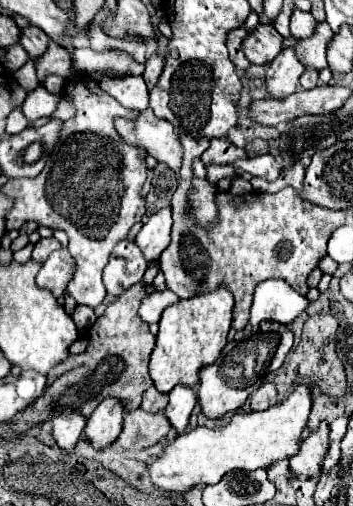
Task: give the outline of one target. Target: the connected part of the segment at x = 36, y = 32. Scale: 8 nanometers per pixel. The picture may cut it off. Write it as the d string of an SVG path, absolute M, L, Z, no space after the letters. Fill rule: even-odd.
M26 26L20 30L20 44L24 46L24 50L30 54L30 58L38 58L42 56L42 52L46 50L50 38L38 28L38 26Z

